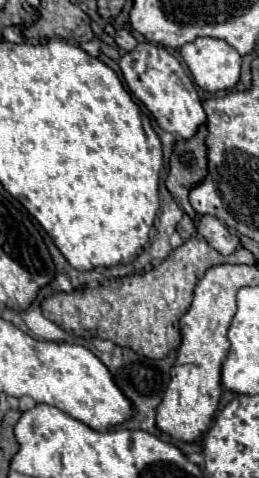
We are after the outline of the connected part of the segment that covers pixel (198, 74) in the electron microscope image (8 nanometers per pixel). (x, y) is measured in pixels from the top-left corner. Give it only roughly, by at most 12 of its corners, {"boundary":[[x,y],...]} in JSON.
{"boundary":[[222,39],[180,47],[194,81],[210,91],[240,79],[240,53]]}

